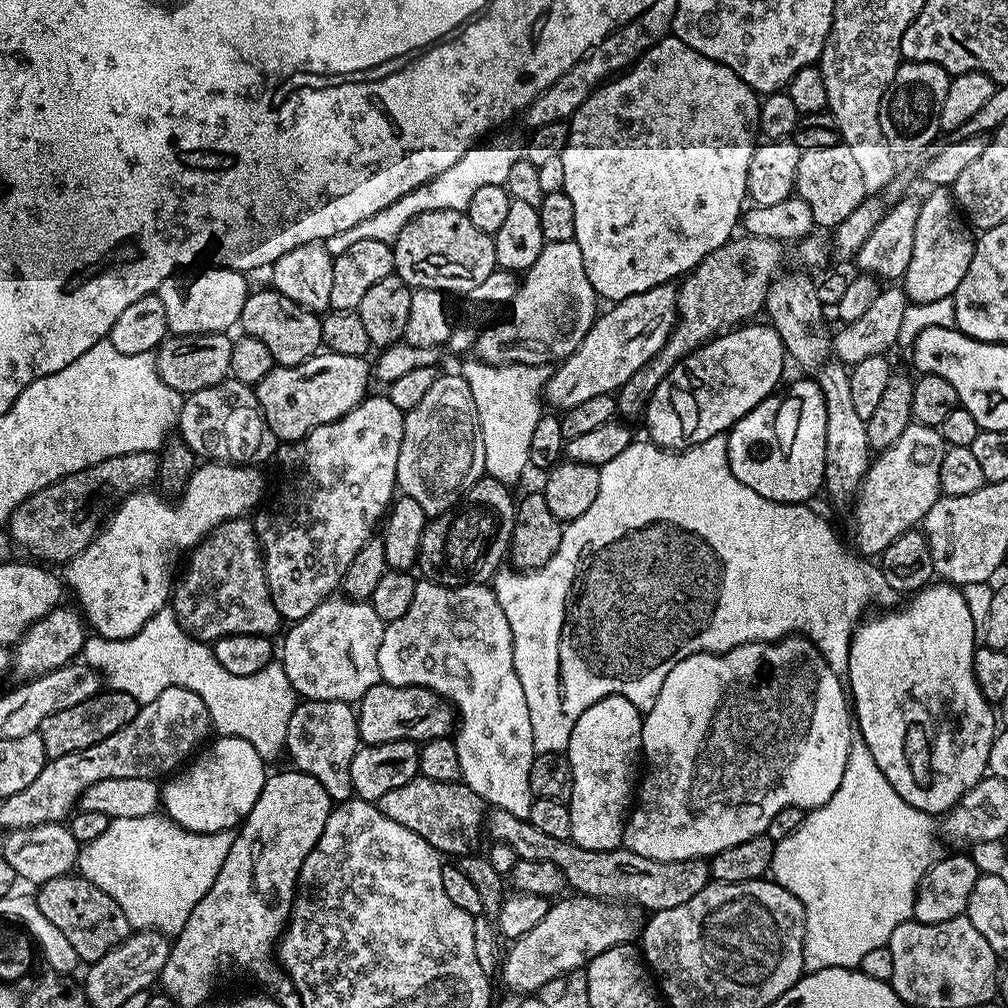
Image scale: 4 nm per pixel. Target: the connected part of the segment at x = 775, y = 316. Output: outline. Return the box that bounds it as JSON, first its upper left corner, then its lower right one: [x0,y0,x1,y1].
[766,272,874,501]

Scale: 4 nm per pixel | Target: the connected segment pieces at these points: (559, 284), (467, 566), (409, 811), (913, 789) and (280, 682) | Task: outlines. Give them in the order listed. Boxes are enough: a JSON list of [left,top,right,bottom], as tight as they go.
[[474,240,598,365],[416,474,517,588],[378,775,486,858],[846,582,998,814],[140,621,298,762]]

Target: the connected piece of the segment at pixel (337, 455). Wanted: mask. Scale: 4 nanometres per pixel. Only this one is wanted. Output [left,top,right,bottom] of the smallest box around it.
[254,394,404,622]

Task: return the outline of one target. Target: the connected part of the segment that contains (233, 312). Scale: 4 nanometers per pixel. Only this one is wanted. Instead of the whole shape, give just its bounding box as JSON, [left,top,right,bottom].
[158,266,250,336]

